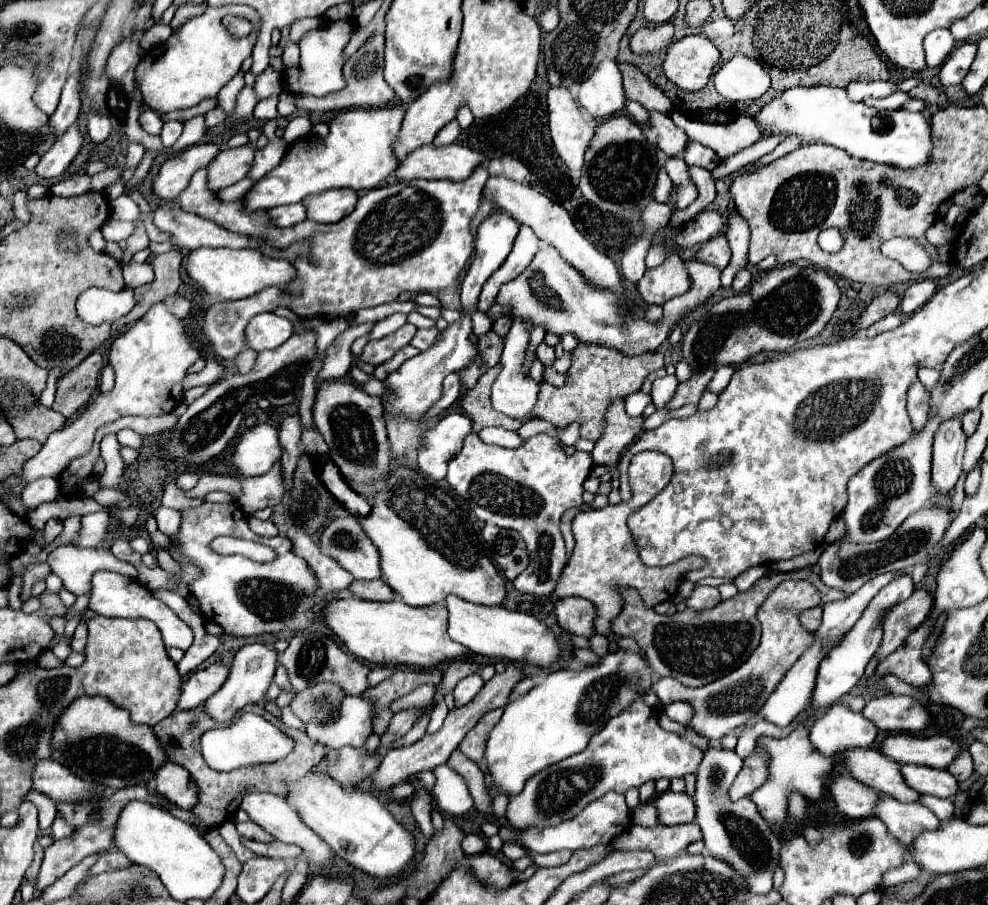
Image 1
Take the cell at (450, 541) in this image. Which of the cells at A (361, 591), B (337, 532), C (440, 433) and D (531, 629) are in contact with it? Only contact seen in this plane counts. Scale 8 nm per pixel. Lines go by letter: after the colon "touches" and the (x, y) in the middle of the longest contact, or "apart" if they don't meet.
A: touches (389, 586)
B: touches (373, 544)
C: touches (424, 475)
D: touches (470, 601)

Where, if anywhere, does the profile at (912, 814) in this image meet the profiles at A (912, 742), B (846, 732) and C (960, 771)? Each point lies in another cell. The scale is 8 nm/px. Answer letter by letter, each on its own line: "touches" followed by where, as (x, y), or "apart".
A: apart
B: apart
C: apart

